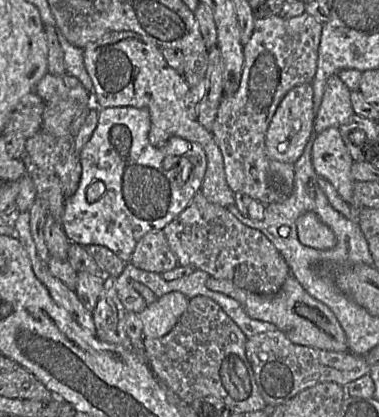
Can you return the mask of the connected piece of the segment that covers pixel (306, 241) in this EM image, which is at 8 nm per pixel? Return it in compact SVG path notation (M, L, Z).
M312 211L300 215L296 226L298 239L305 246L328 250L336 244L334 232Z

